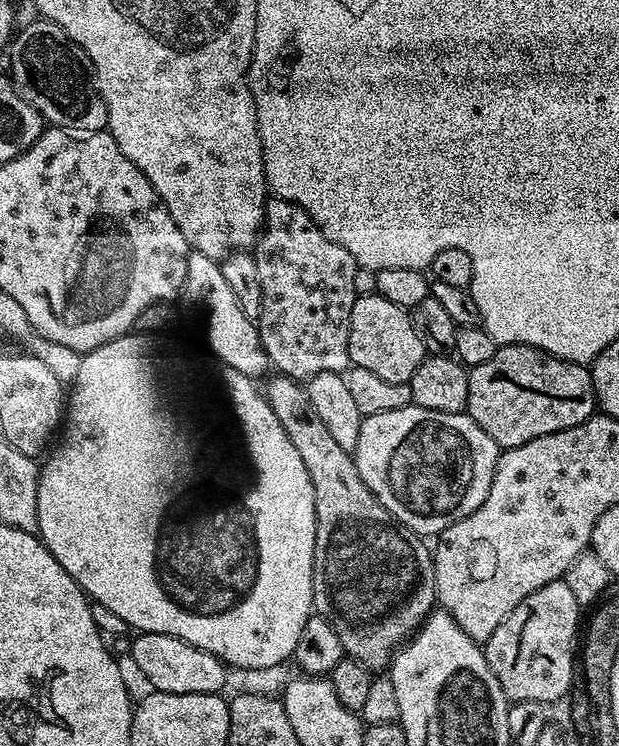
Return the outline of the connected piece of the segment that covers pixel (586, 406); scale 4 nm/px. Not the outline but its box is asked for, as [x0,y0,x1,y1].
[467,344,598,449]

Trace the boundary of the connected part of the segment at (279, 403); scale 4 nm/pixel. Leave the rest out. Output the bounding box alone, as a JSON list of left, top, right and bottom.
[262,374,437,670]

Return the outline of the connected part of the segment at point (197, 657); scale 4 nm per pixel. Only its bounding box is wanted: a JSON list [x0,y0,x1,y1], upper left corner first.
[132,632,229,694]

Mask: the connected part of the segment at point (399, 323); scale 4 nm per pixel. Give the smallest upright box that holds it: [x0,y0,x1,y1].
[348,296,426,384]

